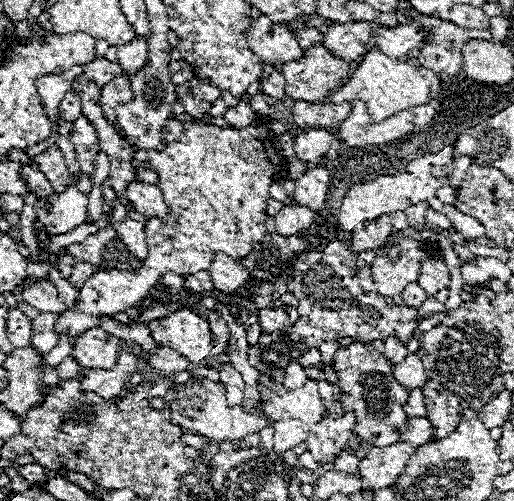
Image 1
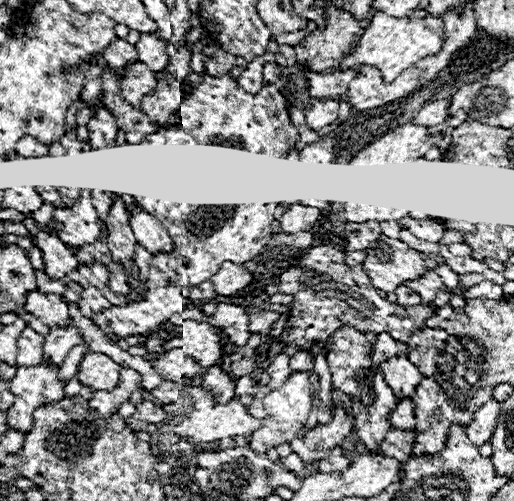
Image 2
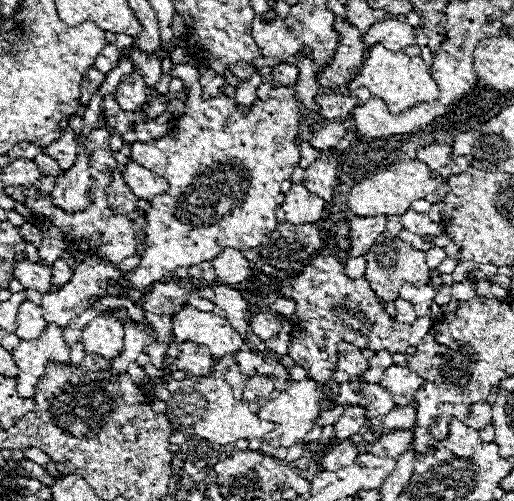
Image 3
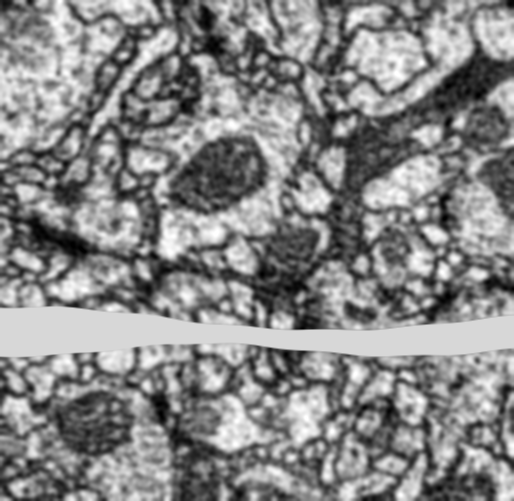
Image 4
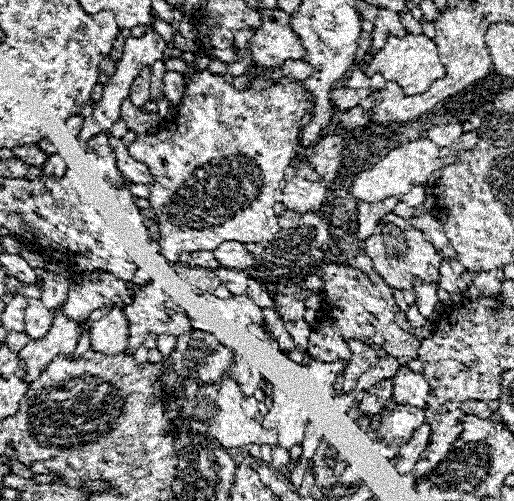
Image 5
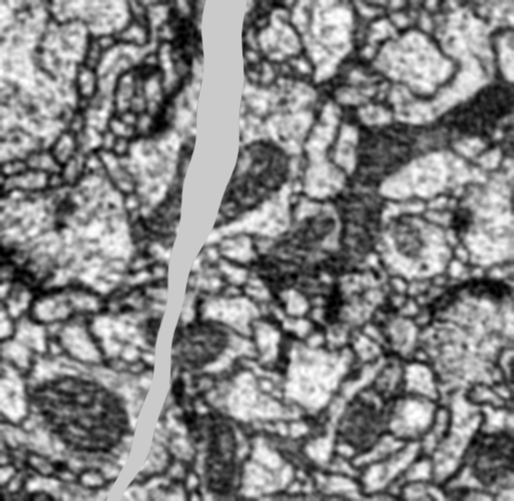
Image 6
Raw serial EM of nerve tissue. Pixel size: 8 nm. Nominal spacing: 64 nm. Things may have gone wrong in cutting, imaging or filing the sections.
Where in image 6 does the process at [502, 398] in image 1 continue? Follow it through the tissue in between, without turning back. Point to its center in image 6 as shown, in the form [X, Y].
[481, 394]

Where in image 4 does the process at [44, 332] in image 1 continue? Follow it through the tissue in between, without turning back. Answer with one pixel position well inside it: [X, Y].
[97, 271]

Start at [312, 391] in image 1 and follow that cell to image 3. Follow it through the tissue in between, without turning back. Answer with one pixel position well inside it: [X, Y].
[295, 412]

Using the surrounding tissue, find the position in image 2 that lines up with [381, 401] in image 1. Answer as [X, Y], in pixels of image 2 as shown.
[372, 403]

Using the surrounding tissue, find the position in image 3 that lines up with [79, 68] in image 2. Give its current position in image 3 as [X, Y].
[70, 80]

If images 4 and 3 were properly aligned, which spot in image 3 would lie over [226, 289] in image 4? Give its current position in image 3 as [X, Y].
[210, 293]

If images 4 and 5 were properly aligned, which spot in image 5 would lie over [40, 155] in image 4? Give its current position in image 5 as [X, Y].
[22, 149]

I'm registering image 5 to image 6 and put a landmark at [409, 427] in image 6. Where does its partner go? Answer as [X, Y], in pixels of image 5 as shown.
[395, 436]

